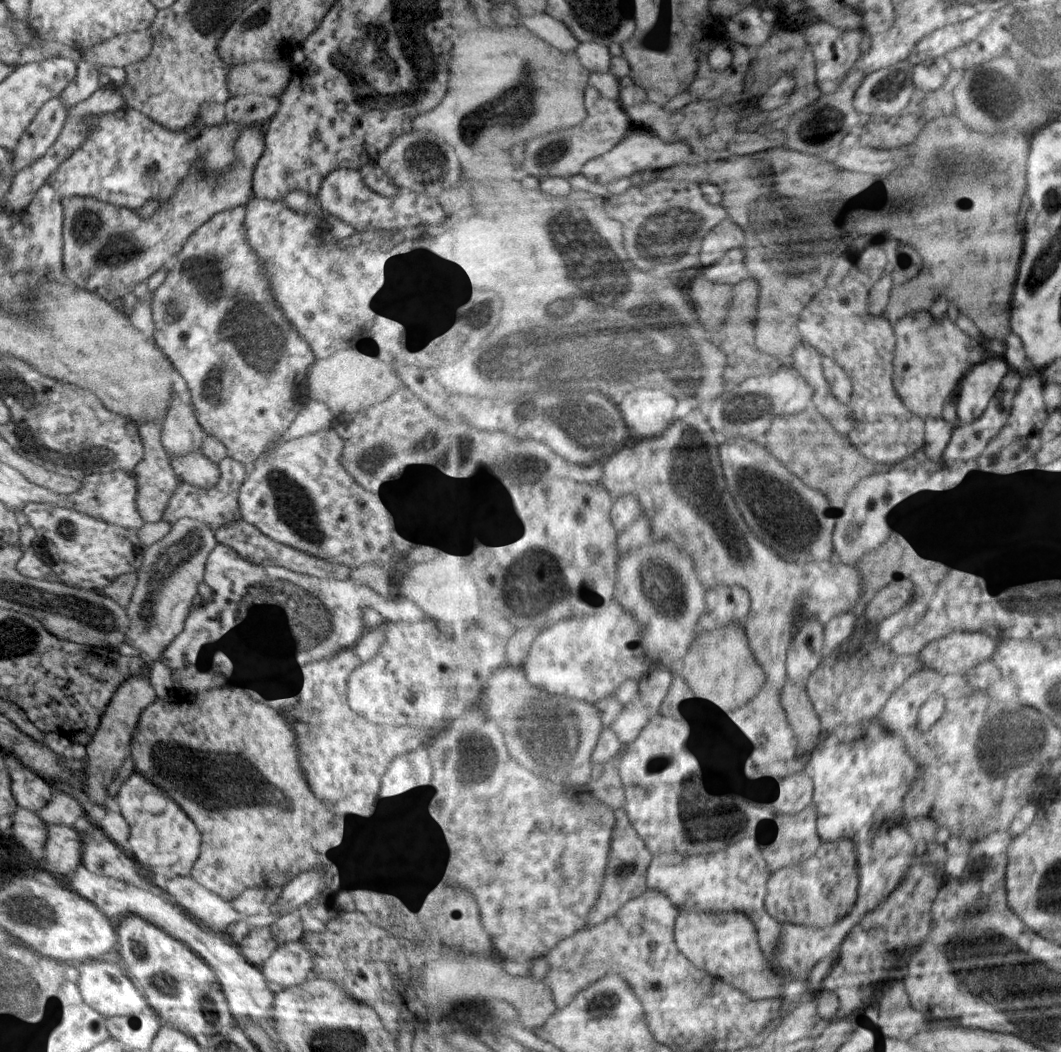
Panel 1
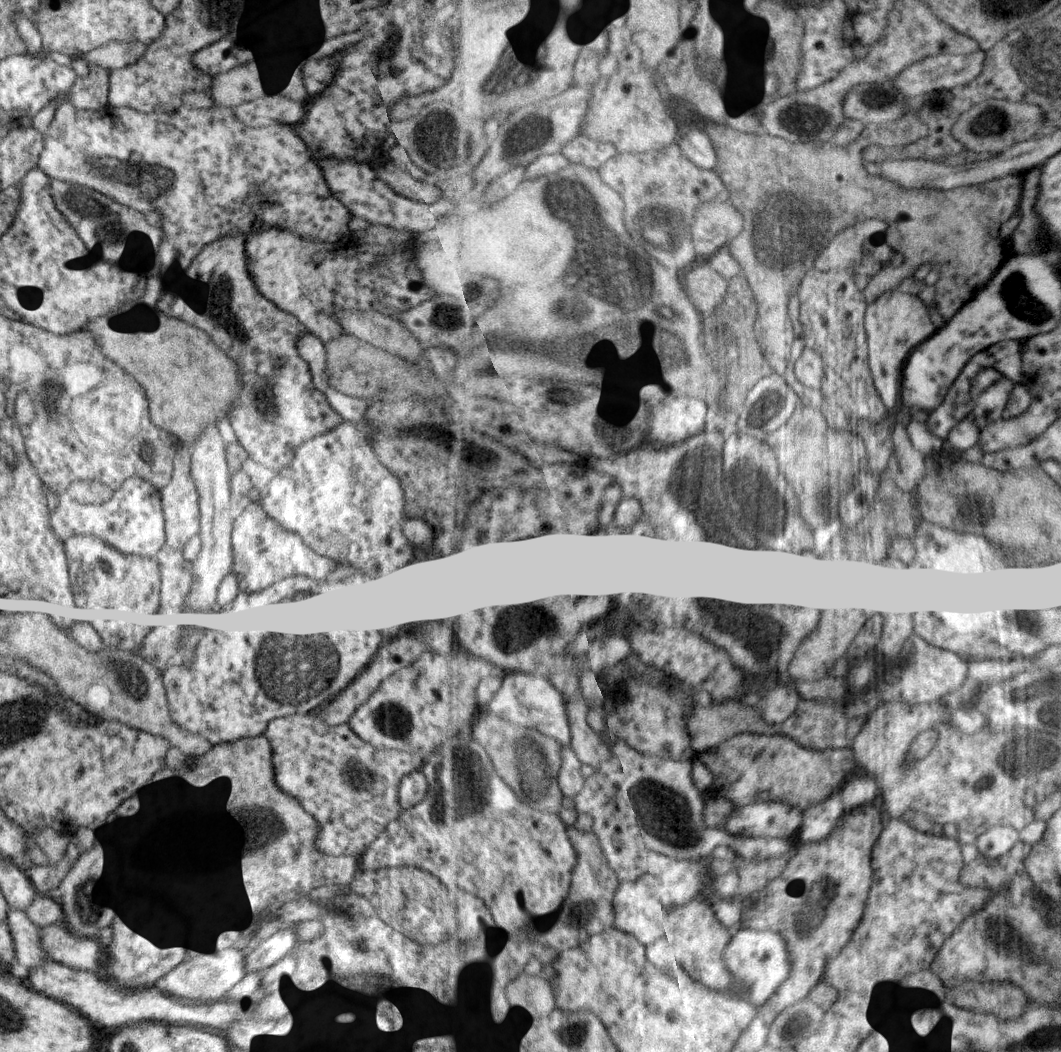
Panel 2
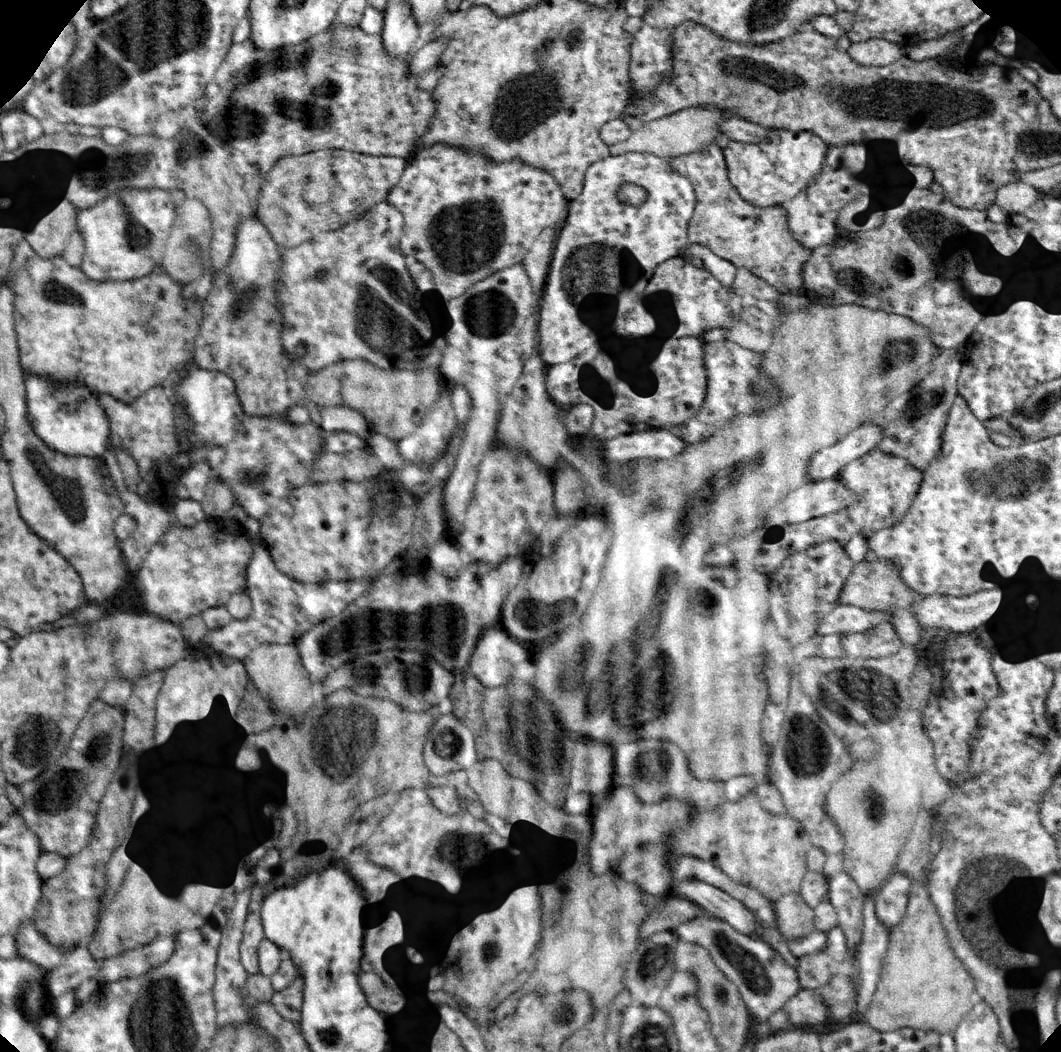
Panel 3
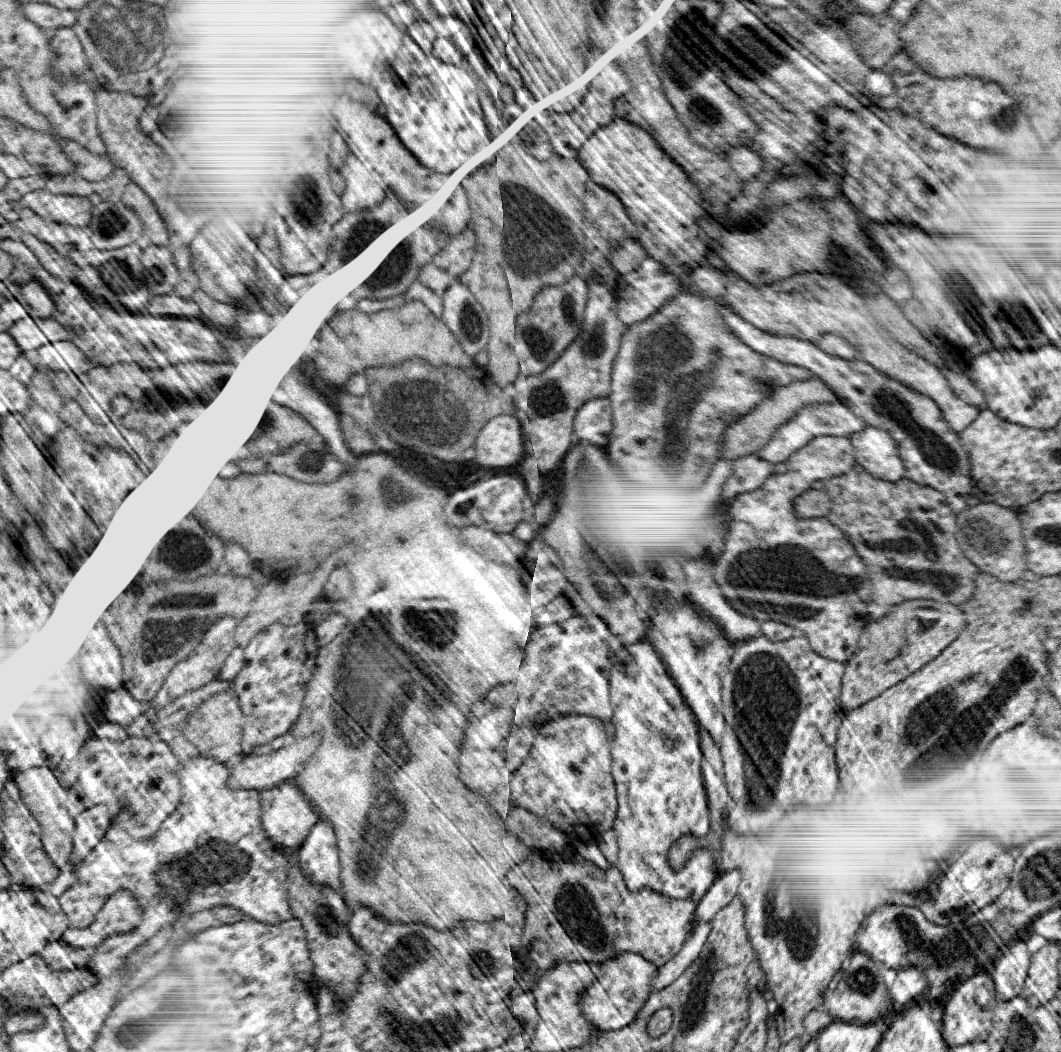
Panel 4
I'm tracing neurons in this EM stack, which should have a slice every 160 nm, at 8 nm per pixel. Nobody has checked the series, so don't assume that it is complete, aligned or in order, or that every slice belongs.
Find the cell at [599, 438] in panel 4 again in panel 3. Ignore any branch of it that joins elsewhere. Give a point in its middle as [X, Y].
[444, 557]

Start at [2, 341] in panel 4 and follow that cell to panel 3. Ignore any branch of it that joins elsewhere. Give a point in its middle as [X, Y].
[813, 971]

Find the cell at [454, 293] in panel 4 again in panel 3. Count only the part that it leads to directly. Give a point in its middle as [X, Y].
[448, 746]

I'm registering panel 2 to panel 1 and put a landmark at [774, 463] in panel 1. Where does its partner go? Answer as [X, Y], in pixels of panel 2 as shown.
[773, 458]

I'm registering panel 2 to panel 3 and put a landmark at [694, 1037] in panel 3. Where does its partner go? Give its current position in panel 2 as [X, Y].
[802, 41]

